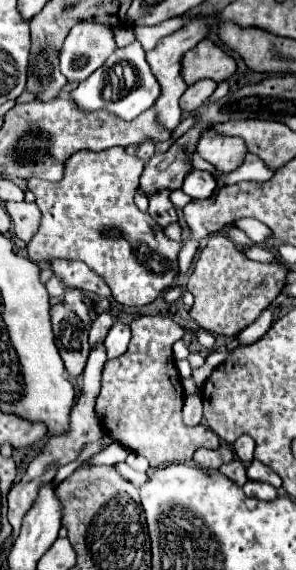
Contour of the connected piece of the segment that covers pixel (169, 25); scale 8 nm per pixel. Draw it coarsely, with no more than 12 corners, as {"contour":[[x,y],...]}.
{"contour":[[183,16],[157,26],[137,26],[135,38],[153,50],[163,36],[173,34],[185,22]]}

